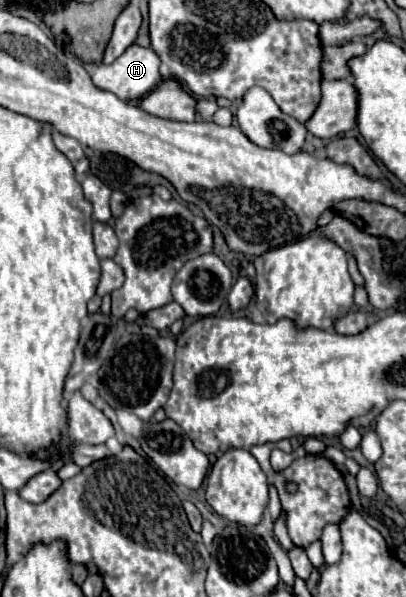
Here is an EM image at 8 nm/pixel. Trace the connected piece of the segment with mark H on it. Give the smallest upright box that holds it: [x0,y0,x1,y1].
[92,45,162,101]

